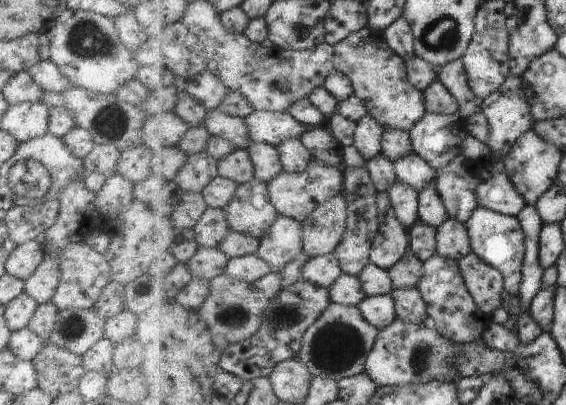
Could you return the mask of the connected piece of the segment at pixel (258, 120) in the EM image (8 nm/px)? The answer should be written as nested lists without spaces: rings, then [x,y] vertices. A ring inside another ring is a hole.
[[[254,110],[246,118],[250,127],[250,137],[258,143],[270,143],[281,146],[290,139],[303,139],[307,126],[298,121],[290,112],[278,113],[266,110]]]

